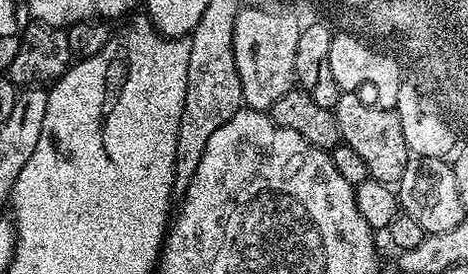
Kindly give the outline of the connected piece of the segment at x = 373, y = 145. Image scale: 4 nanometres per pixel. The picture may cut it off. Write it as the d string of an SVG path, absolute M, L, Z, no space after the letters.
M348 91L339 94L338 103L333 107L336 121L340 125L342 142L356 149L368 165L370 178L396 185L400 177L404 177L404 169L412 157L408 145L405 143L403 126L395 110L386 110L373 102L365 103L358 91Z

